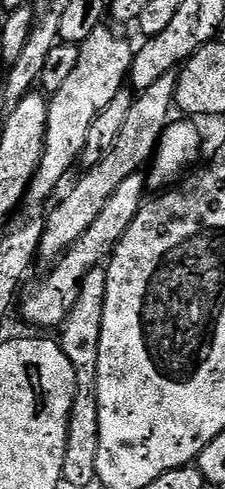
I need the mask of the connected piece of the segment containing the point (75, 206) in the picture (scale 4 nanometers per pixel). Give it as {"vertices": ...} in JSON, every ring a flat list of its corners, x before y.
{"vertices":[[164,74,159,76,159,80,155,80,155,84,151,84,151,88,140,91,134,97,127,120,124,121,123,128,119,130,119,136,115,137,114,146,100,162,90,170,84,171,81,174,82,178,65,195,64,193,60,195,61,203,48,217,44,217,45,227,37,249,37,257,41,262,56,264,81,239,83,232,87,232,87,228,91,228,91,224,99,220,99,212,107,208,107,200,115,196,119,184,123,184,127,176,142,173,152,163,163,132,168,128,175,114,176,87,177,74]]}

